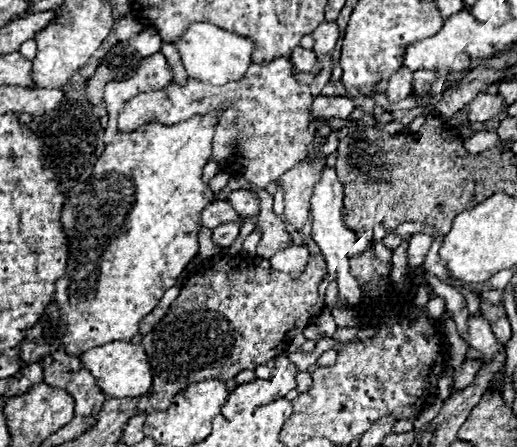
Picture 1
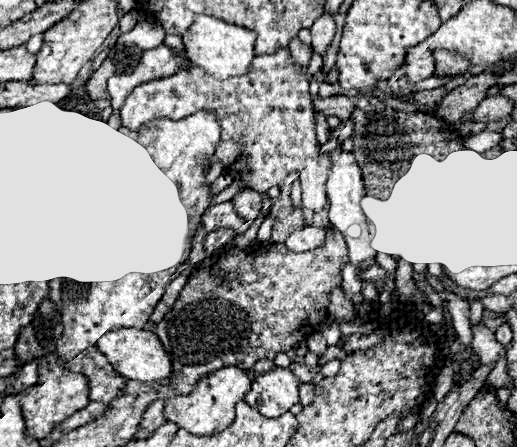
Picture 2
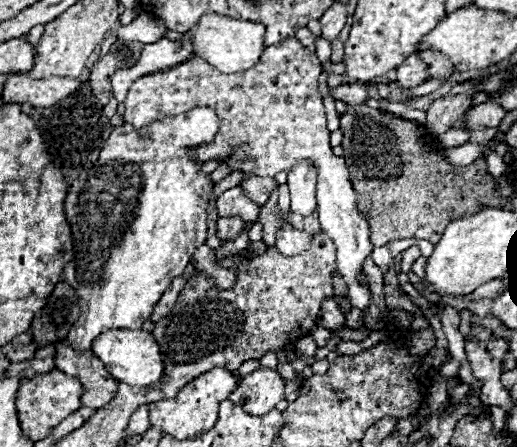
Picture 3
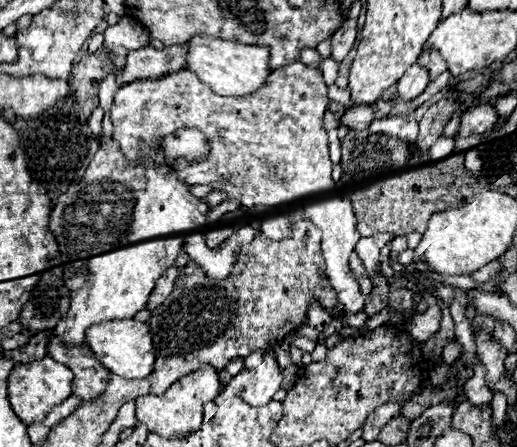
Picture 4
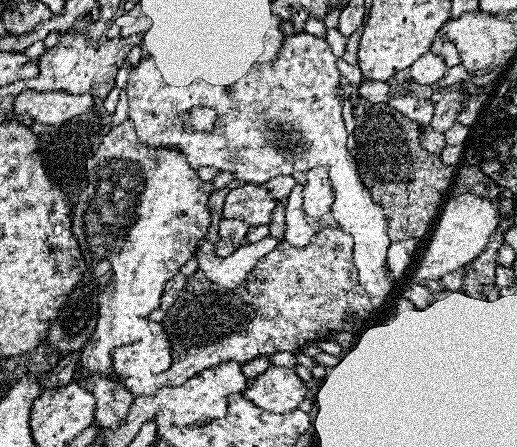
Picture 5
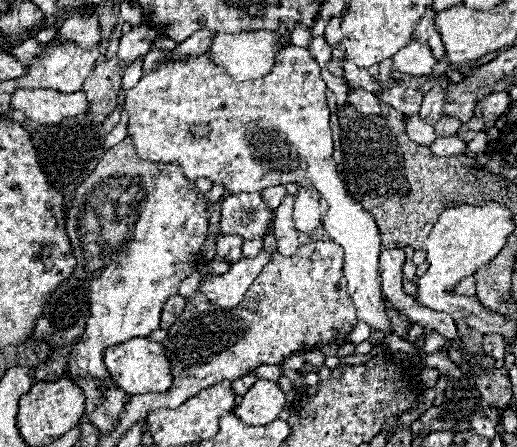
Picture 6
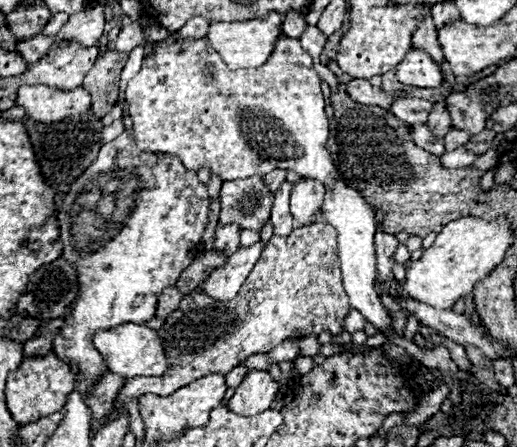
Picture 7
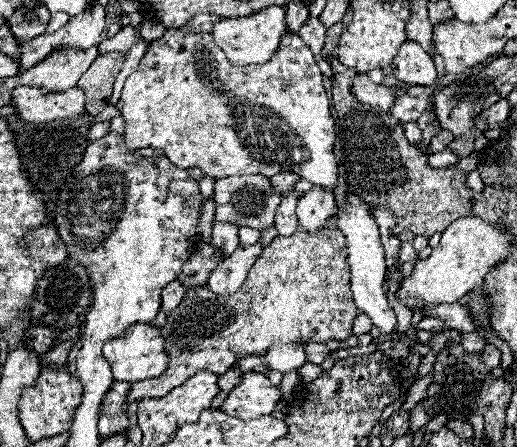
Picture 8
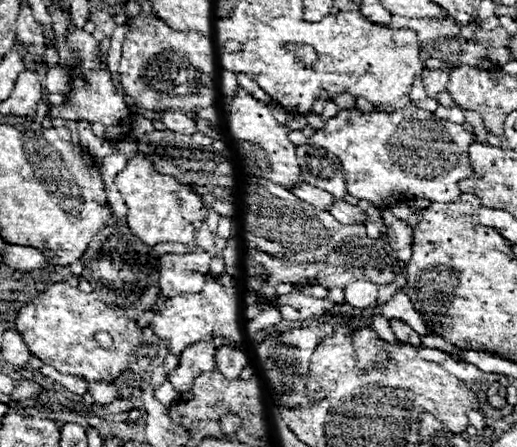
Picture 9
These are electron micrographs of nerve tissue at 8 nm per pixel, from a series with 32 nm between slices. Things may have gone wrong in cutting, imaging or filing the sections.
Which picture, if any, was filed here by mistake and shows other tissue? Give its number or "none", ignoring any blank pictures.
9

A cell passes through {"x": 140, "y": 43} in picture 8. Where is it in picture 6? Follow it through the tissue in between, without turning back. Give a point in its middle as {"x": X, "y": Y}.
{"x": 133, "y": 75}

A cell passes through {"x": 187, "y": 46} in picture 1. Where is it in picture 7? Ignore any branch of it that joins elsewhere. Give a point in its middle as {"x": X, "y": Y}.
{"x": 247, "y": 45}

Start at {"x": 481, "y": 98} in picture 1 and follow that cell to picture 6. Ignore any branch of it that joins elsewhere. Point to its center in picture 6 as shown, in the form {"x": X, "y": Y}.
{"x": 495, "y": 105}

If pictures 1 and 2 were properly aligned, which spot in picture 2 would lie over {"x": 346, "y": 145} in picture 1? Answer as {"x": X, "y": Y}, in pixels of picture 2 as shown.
{"x": 364, "y": 127}

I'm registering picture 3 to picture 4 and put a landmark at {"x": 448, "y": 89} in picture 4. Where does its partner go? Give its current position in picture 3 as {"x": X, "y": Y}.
{"x": 455, "y": 84}

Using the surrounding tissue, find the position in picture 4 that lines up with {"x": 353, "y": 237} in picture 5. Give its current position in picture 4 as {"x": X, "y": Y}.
{"x": 323, "y": 229}

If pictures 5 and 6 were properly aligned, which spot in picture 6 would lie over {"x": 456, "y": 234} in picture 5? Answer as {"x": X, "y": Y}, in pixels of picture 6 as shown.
{"x": 476, "y": 239}

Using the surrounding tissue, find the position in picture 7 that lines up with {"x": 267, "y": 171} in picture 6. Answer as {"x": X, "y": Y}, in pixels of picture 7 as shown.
{"x": 265, "y": 157}

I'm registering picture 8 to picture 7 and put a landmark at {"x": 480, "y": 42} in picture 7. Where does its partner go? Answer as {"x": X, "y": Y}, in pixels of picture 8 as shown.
{"x": 472, "y": 38}

